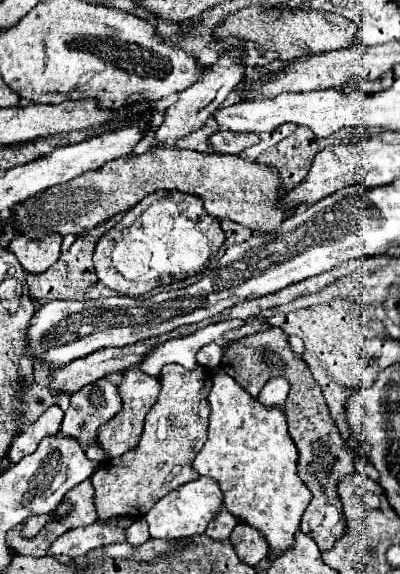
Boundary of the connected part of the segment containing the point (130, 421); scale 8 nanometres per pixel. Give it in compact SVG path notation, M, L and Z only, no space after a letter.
M135 367L121 373L119 395L123 399L123 409L113 417L113 421L107 421L105 425L101 425L99 433L97 433L97 443L105 451L105 455L109 459L121 457L123 453L135 449L135 445L137 445L137 441L141 437L141 431L143 431L145 415L155 405L155 401L159 397L159 389L161 389L159 377L147 377L147 373L139 373L139 369L135 369Z

